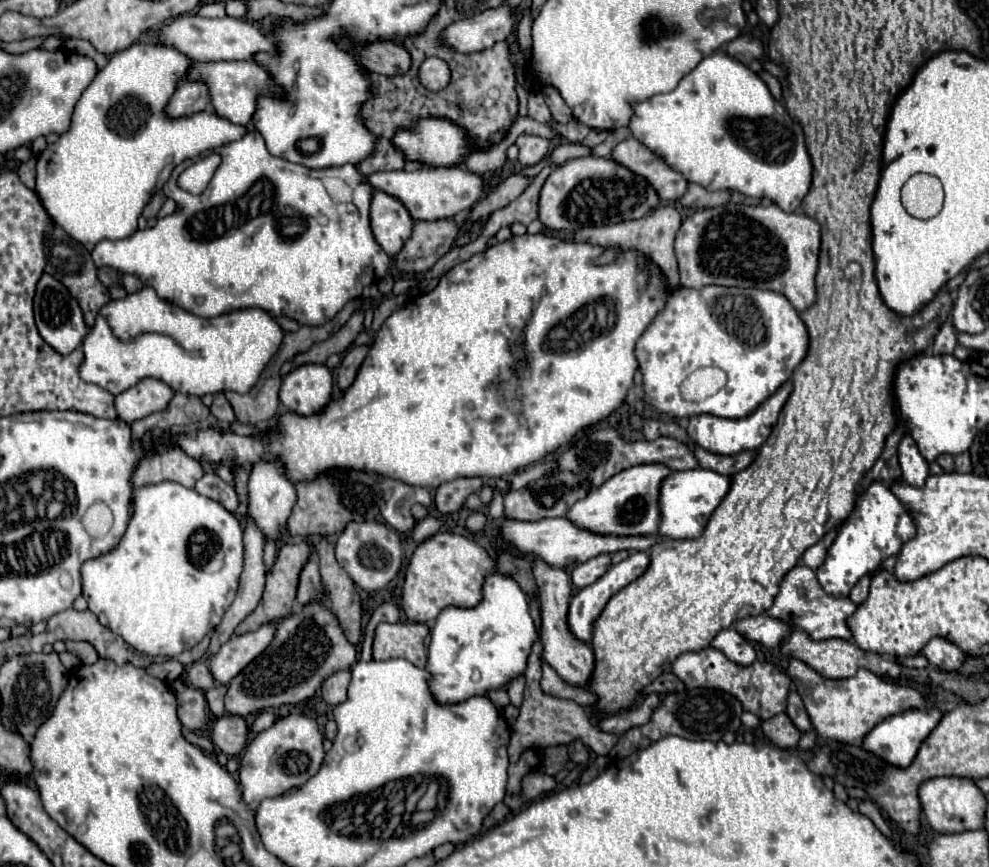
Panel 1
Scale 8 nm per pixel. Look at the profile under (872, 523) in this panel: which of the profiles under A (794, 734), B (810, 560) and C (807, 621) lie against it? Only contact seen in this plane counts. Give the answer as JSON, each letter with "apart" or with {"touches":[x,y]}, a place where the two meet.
{"A":"apart","B":{"touches":[827,550]},"C":{"touches":[823,588]}}

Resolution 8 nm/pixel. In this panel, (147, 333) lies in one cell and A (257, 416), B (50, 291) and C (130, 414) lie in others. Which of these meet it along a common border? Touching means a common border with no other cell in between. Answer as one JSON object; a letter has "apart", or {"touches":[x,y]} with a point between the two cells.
{"A":{"touches":[254,385]},"B":{"touches":[83,337]},"C":{"touches":[149,377]}}

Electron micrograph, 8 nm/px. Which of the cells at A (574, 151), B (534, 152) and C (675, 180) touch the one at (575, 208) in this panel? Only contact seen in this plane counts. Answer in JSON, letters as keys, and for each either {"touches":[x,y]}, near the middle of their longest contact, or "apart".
{"A":{"touches":[572,159]},"B":"apart","C":{"touches":[641,175]}}

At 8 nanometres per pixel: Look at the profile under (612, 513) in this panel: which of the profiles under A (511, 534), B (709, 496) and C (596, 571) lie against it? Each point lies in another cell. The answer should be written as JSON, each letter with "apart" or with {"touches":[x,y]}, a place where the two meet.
{"A":{"touches":[607,533]},"B":{"touches":[659,498]},"C":"apart"}

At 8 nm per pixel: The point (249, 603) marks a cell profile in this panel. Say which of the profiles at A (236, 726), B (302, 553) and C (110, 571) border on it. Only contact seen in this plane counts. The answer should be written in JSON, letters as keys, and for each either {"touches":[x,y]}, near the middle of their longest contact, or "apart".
{"A":"apart","B":{"touches":[256,605]},"C":{"touches":[239,578]}}

